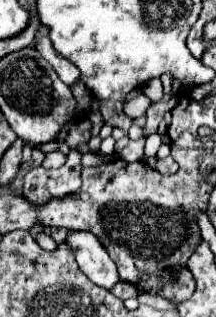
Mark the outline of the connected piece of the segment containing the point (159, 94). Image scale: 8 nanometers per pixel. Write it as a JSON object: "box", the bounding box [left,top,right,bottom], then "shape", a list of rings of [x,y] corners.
{"box":[141,78,163,102],"shape":[[[159,78],[149,80],[149,82],[141,88],[141,92],[143,92],[143,94],[147,94],[153,102],[161,100],[161,98],[163,98],[163,86],[161,86],[161,80],[159,80]]]}

